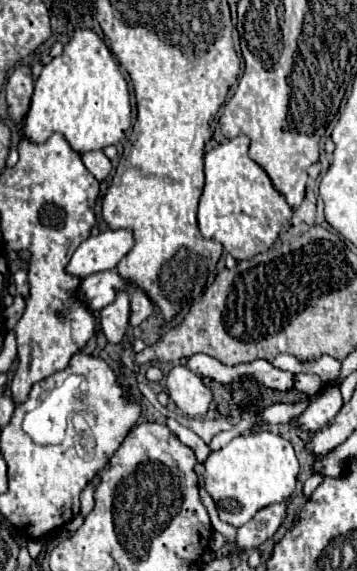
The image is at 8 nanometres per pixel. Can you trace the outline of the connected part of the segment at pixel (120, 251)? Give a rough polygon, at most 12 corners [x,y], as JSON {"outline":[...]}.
{"outline":[[128,230],[86,238],[66,274],[112,270],[134,246]]}

